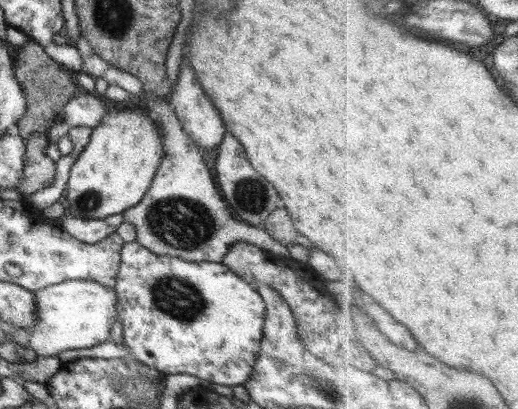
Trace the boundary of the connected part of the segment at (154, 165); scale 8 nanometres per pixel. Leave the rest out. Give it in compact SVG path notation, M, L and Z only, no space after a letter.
M140 108L109 112L103 122L92 129L89 144L71 168L63 196L66 213L104 220L139 205L164 156L160 133L158 122Z

